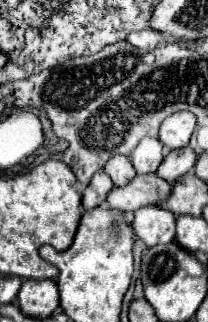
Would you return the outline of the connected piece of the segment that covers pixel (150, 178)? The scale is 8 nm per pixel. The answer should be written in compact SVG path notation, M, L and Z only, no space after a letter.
M138 174L130 184L122 188L112 188L106 202L116 210L138 210L142 206L160 204L168 200L172 184L158 174Z

